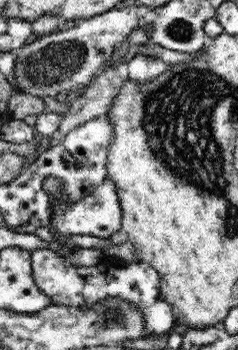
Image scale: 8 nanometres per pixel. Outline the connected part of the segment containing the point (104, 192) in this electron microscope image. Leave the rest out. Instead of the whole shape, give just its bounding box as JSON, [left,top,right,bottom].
[42,177,122,244]

